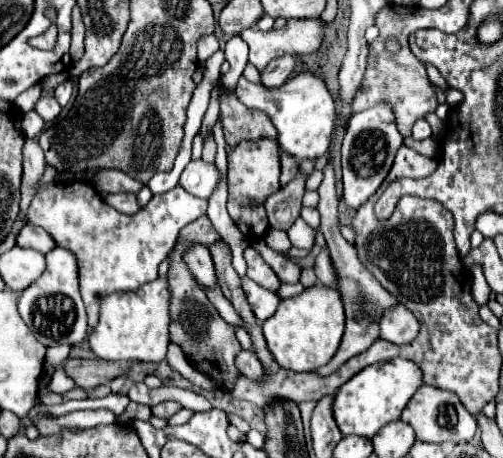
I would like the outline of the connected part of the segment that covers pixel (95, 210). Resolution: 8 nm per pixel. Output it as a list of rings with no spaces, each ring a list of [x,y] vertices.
[[[57,183],[55,187],[43,187],[43,191],[35,193],[27,223],[31,221],[47,229],[59,247],[77,255],[81,295],[87,307],[89,327],[95,327],[99,321],[99,299],[155,281],[159,263],[171,253],[179,231],[191,223],[191,219],[195,221],[205,213],[207,201],[193,197],[183,187],[153,195],[135,215],[125,215],[103,203],[91,183]]]

